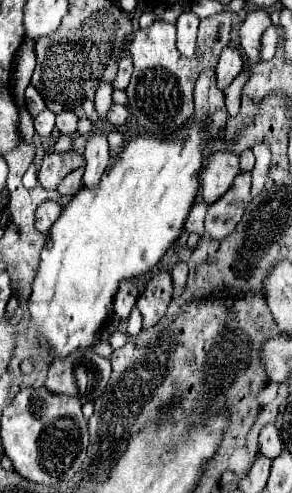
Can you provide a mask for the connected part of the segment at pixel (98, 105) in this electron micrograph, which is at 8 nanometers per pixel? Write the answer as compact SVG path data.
M101 83L99 89L97 89L97 97L95 97L95 109L99 113L101 119L105 119L109 107L111 107L111 93L113 93L113 87L111 83Z

